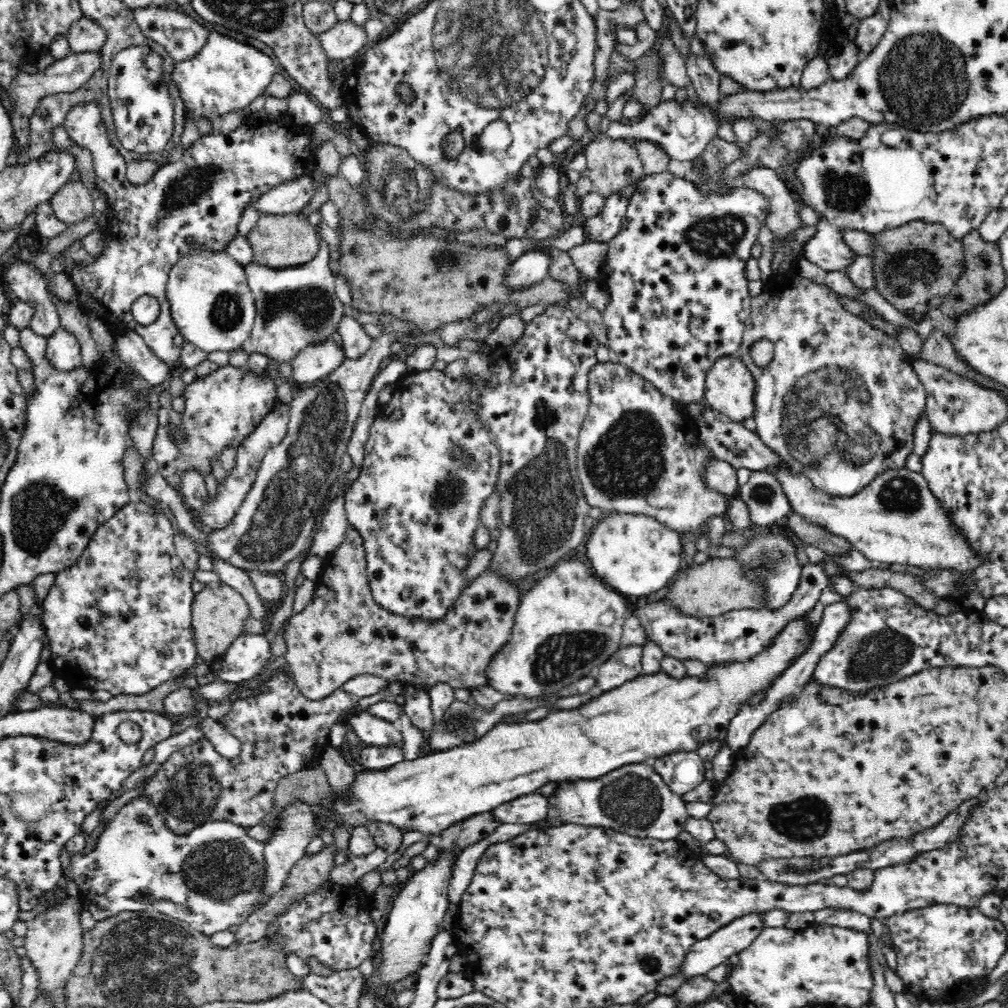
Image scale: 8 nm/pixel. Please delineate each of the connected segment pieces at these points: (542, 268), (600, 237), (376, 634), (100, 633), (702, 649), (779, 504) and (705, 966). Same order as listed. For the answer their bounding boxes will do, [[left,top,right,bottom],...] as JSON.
[[508,250,553,289],[583,193,629,244],[281,524,528,700],[40,501,197,697],[638,563,828,667],[738,470,792,531],[680,911,767,978]]

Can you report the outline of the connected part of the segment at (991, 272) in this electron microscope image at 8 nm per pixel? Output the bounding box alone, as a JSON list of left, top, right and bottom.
[939,230,1005,319]

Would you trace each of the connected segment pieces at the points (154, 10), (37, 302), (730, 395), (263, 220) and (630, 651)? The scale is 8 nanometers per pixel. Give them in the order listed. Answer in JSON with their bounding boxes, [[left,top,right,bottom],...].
[[132,7,208,60],[3,260,60,337],[705,355,756,423],[247,212,319,269],[596,646,643,692]]

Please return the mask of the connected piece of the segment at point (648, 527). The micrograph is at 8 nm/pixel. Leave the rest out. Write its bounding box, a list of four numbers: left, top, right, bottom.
[586,514,685,596]

